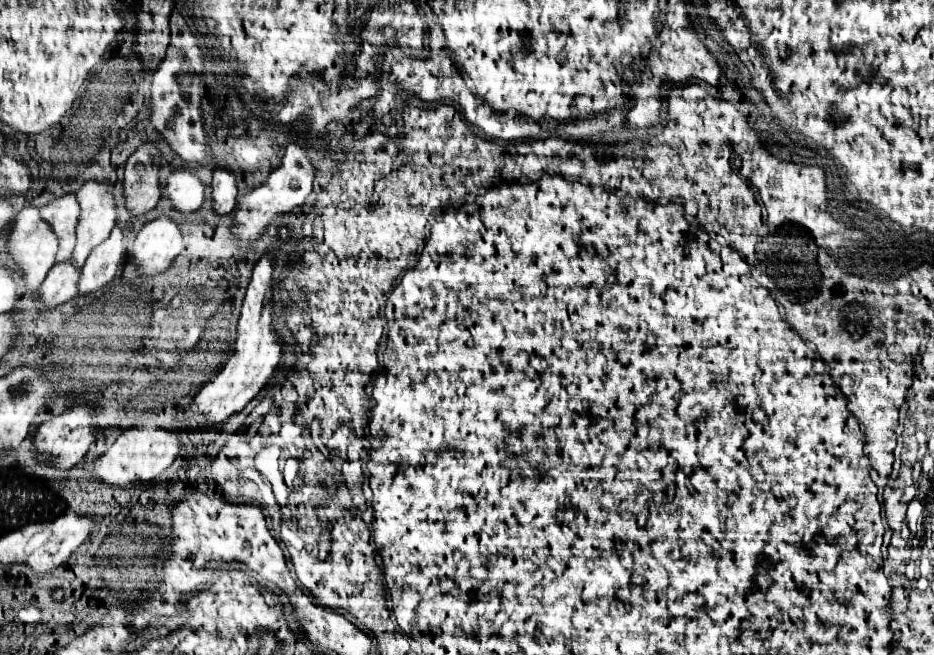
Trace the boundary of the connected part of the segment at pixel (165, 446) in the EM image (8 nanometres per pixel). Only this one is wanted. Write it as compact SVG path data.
M133 426L133 428L121 430L115 444L95 462L85 466L87 478L99 478L113 486L125 486L125 488L131 486L131 482L155 480L179 456L183 434L187 434L187 430L165 430L159 426Z

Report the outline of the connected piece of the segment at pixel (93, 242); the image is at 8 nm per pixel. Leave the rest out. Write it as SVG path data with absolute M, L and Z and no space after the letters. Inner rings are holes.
M87 180L79 188L81 216L77 226L77 246L73 252L73 262L83 266L91 248L101 244L111 228L115 226L117 206L113 184L107 180Z

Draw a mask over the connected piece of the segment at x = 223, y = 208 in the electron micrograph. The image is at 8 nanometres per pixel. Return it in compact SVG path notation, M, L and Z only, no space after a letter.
M223 166L213 170L213 208L219 214L229 214L235 208L237 198L237 178L235 172Z

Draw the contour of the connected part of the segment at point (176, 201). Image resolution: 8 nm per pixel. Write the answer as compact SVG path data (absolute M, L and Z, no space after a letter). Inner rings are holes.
M177 168L169 174L165 194L171 198L171 206L181 212L197 210L203 200L207 198L207 184L201 182L195 170L191 168Z

